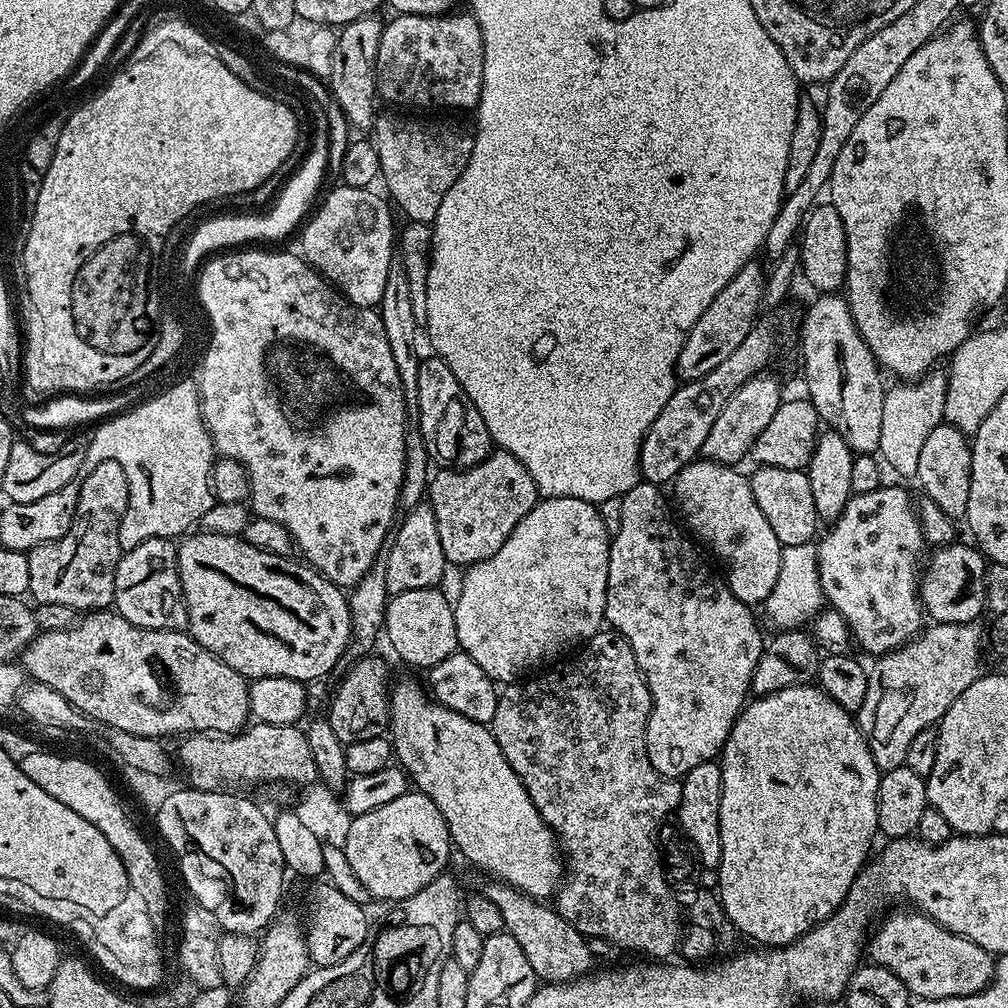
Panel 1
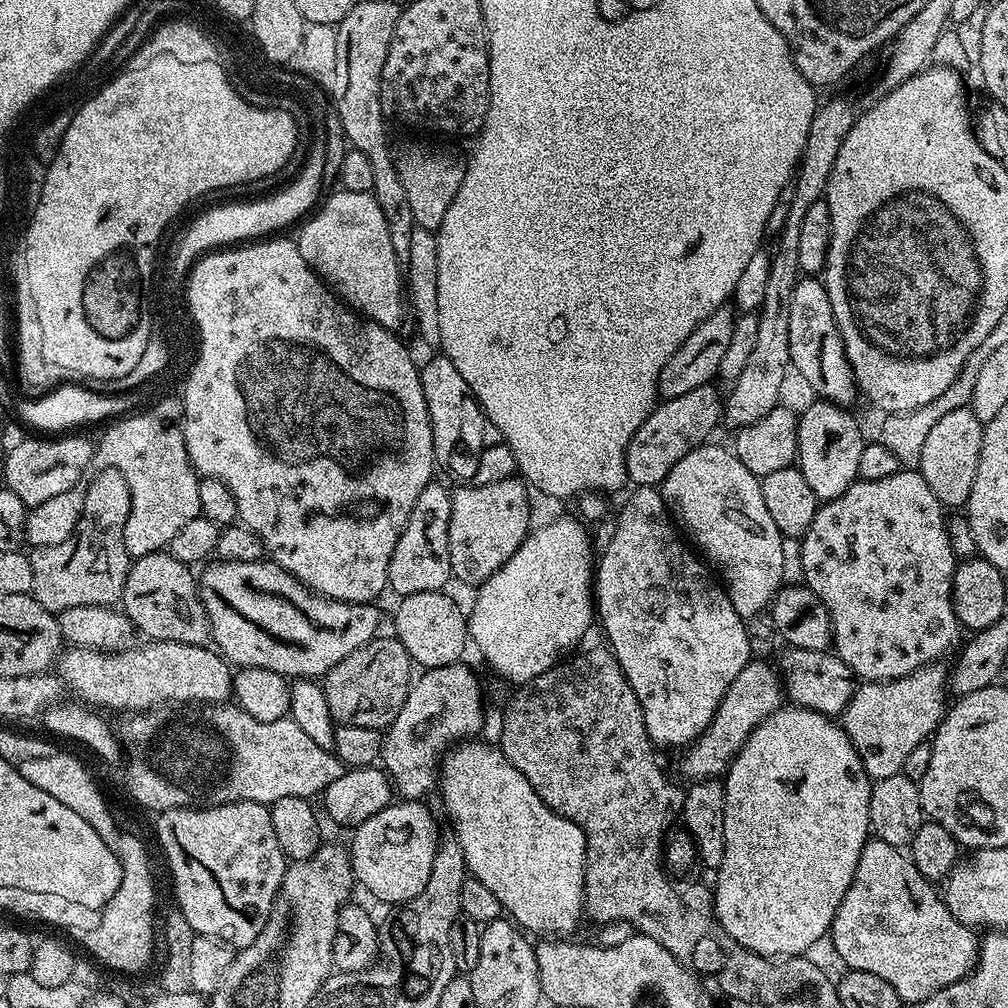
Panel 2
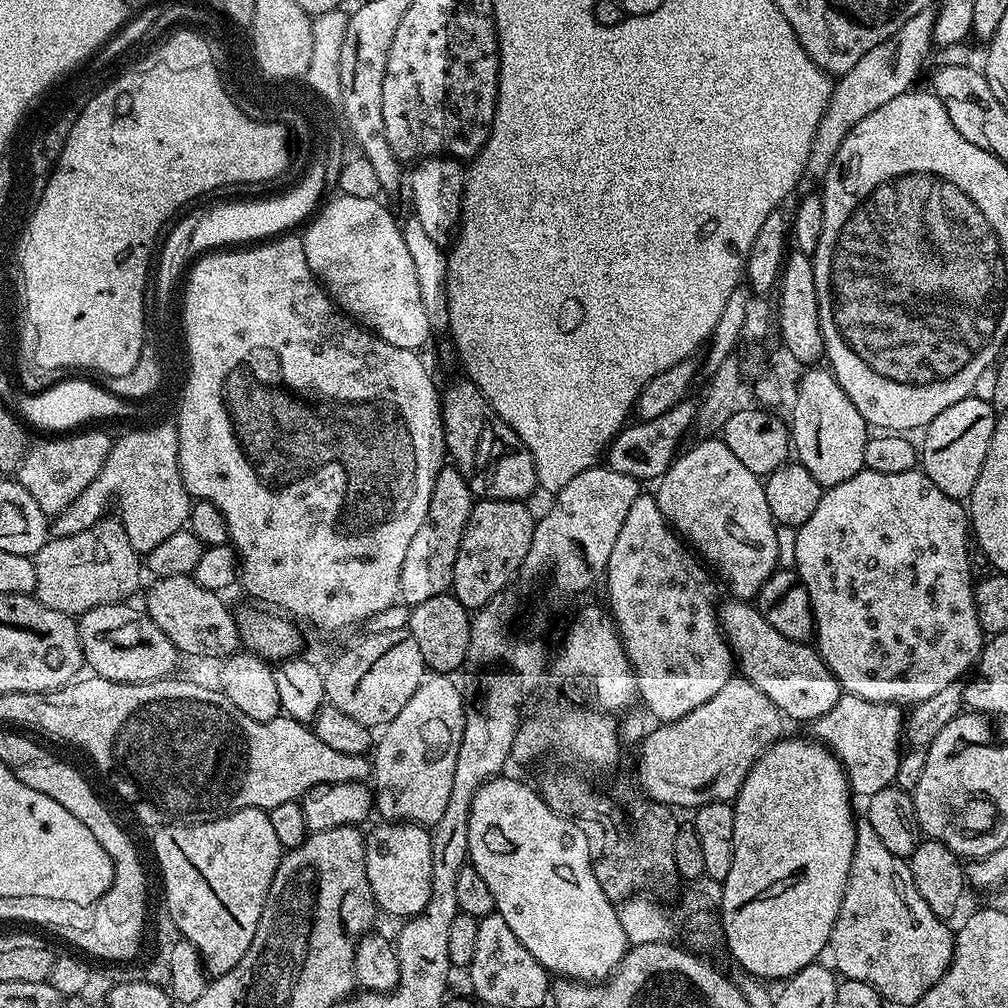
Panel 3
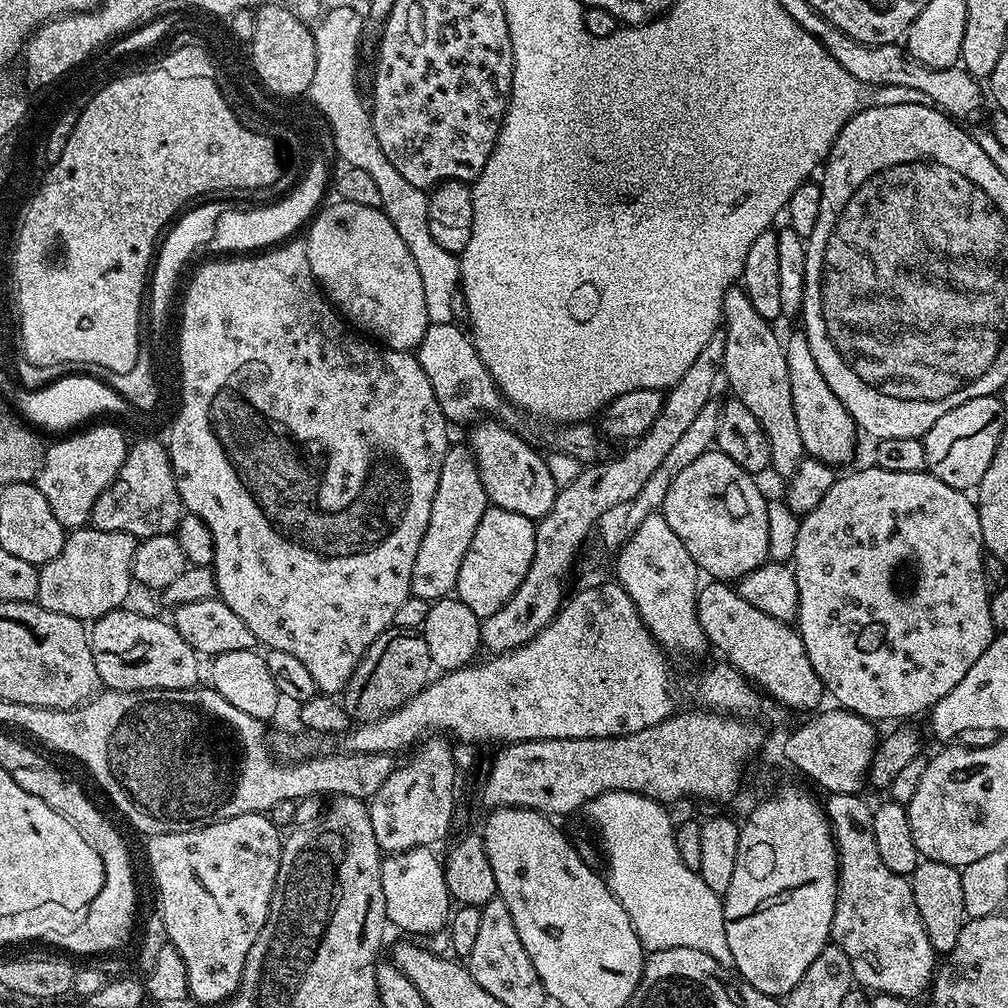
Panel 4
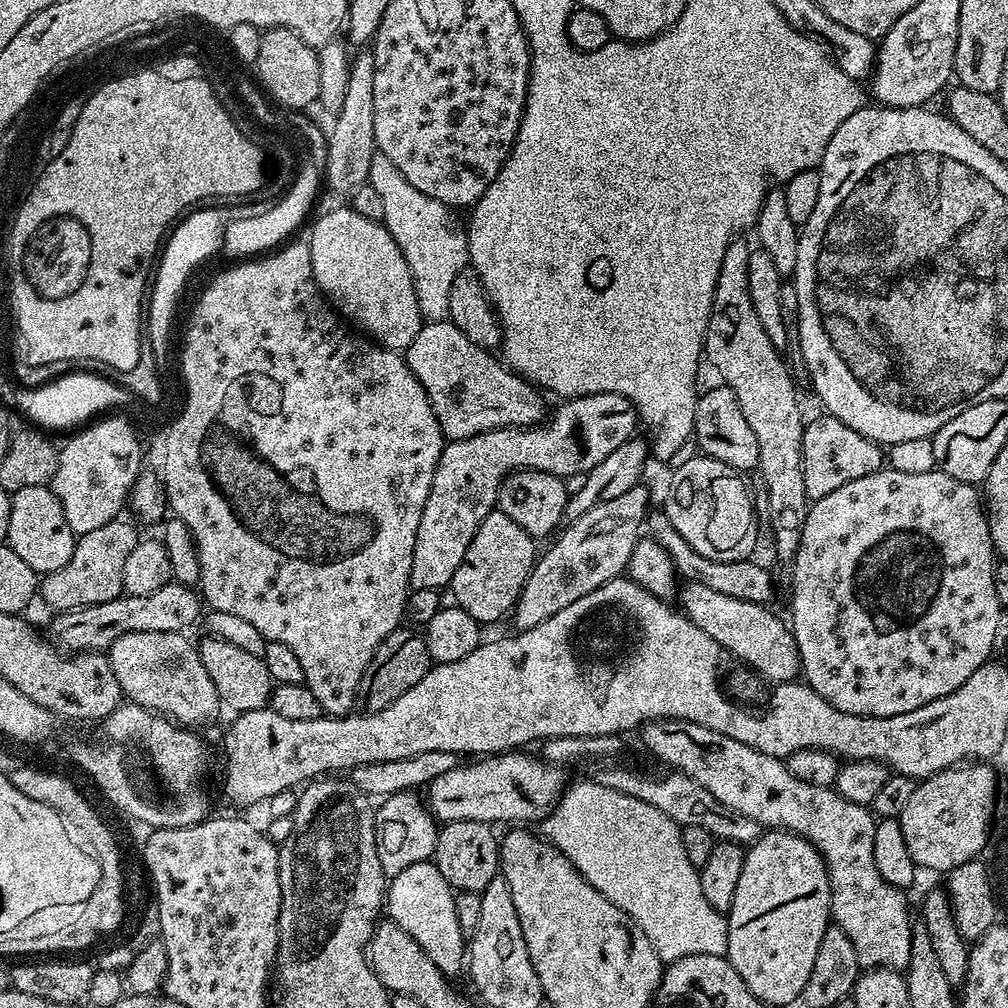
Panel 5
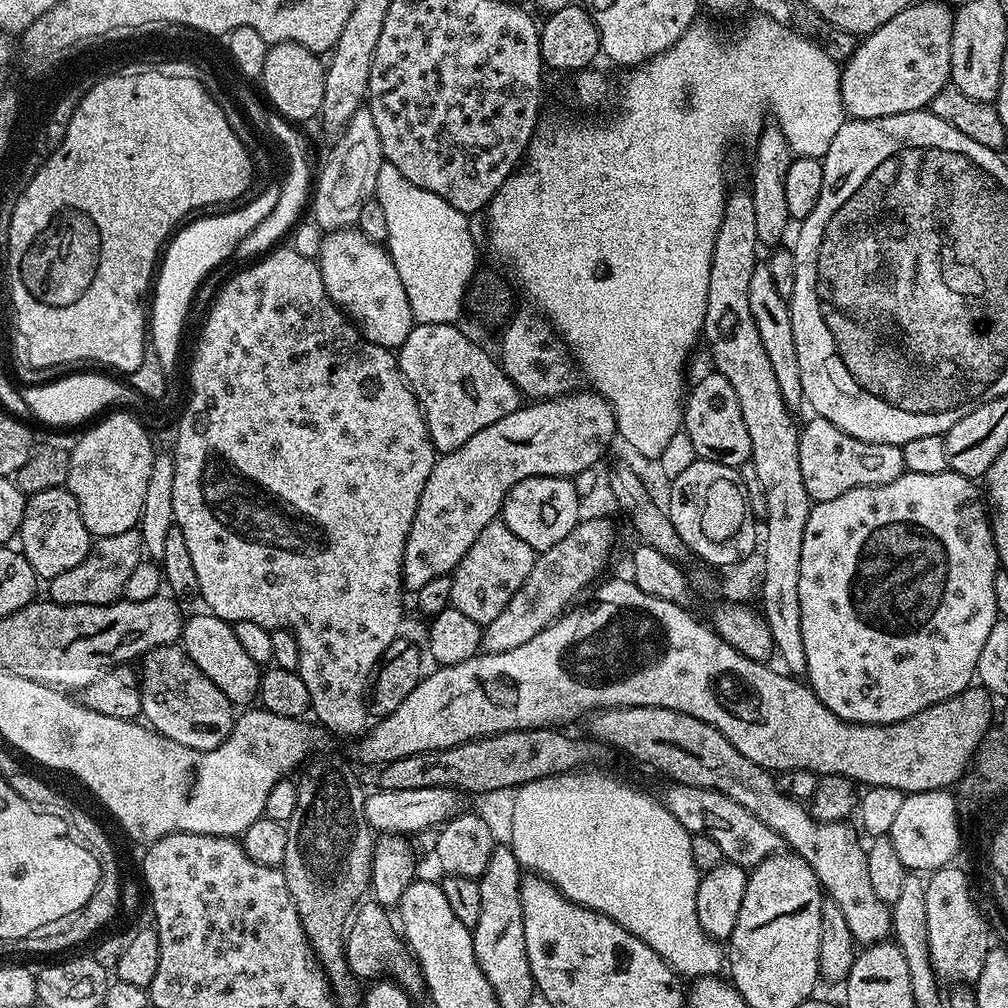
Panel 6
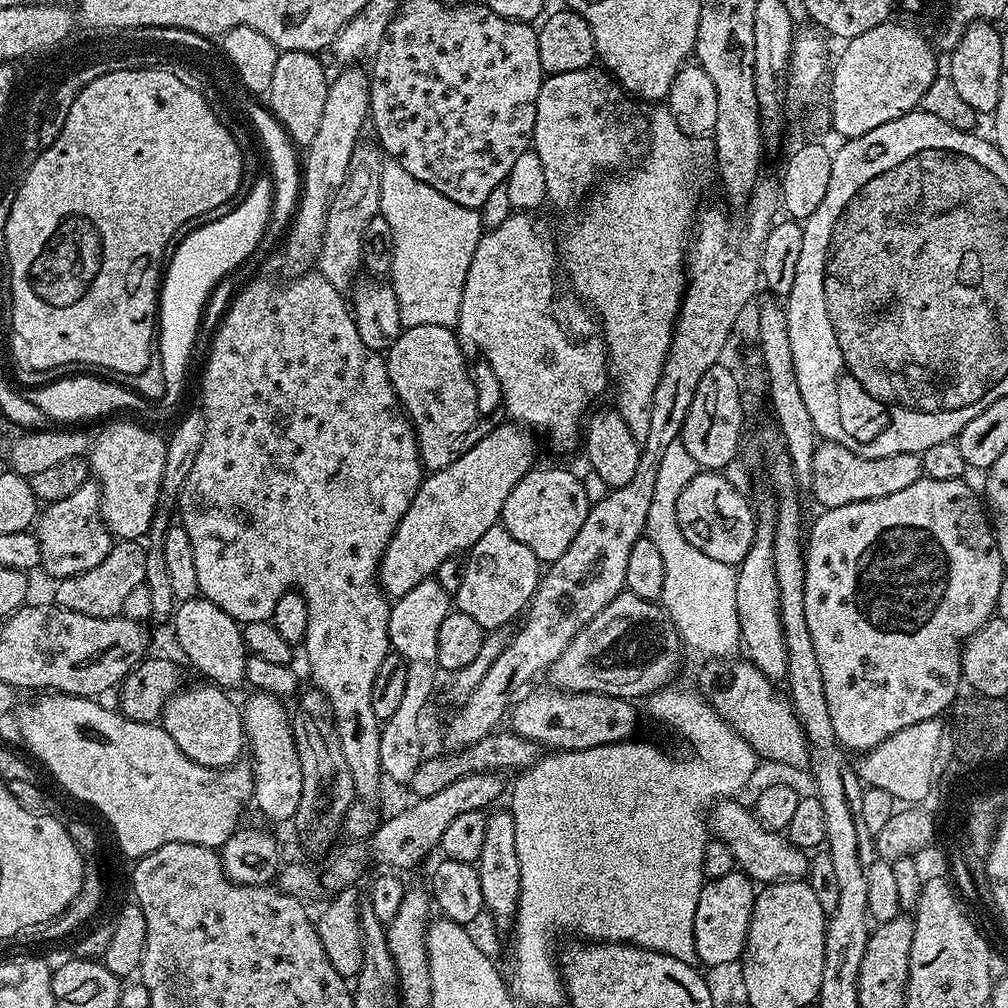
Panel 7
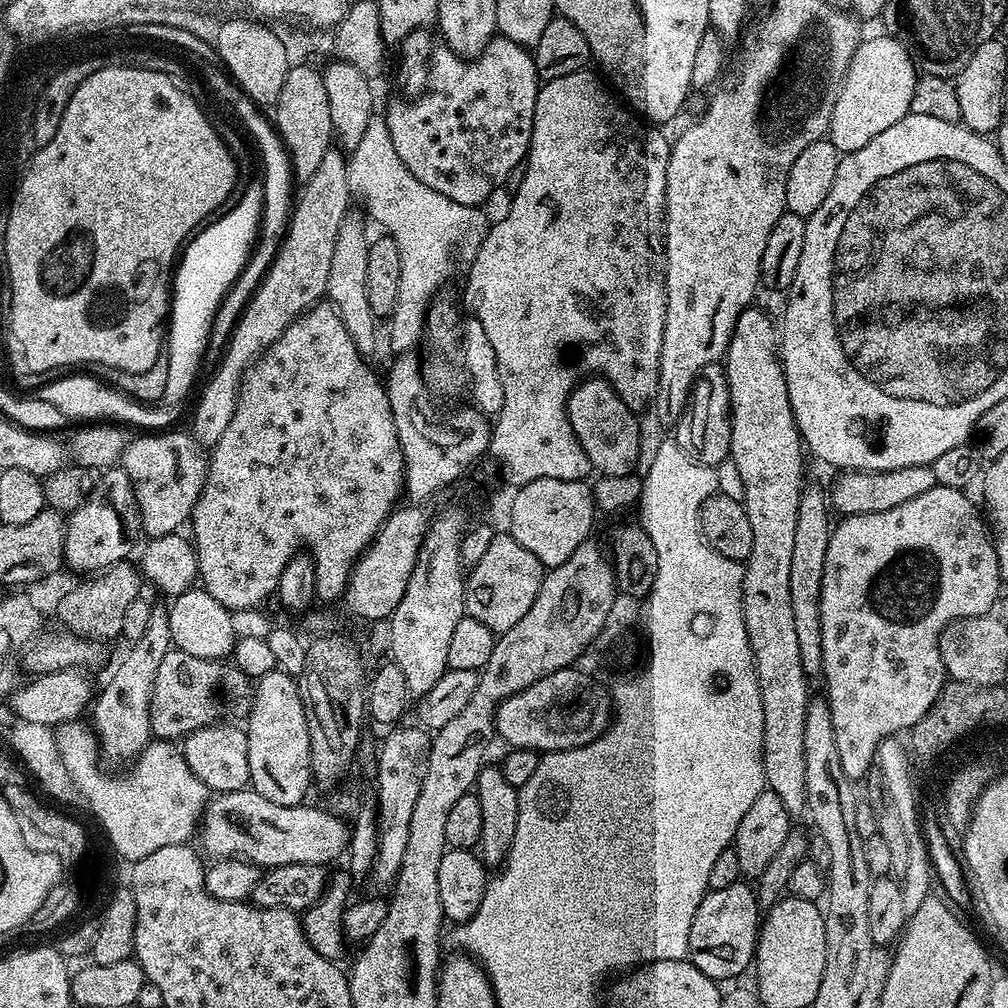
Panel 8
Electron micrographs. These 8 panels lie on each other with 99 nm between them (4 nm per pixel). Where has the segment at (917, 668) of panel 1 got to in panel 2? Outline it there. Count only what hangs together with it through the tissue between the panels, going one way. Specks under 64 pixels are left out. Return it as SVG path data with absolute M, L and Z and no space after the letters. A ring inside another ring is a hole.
M937 662L934 664L927 664L922 666L918 670L914 670L909 676L903 676L893 681L869 681L859 685L856 689L854 695L852 695L852 700L847 704L847 710L842 714L841 727L849 738L851 738L852 745L855 746L856 751L863 760L864 769L866 769L869 777L873 781L881 780L882 778L894 777L903 773L904 763L906 758L910 755L910 750L914 750L914 746L925 743L935 733L936 727L940 724L941 720L944 719L946 715L946 703L944 704L944 692L946 696L946 685L950 680L950 672L947 667L943 668L945 665L943 663Z

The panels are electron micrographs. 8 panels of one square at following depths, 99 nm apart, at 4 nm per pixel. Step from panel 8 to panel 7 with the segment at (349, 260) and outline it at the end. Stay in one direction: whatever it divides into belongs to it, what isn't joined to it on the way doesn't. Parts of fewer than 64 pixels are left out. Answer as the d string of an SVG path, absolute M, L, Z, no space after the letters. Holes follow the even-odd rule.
M367 142L357 144L354 154L350 158L348 177L344 180L343 186L333 194L328 207L320 255L314 261L320 276L326 278L326 282L330 282L330 286L341 290L353 287L354 281L357 279L356 271L359 273L362 268L360 263L362 233L370 223L370 218L380 215L384 160L381 149L375 143L372 144L367 144Z

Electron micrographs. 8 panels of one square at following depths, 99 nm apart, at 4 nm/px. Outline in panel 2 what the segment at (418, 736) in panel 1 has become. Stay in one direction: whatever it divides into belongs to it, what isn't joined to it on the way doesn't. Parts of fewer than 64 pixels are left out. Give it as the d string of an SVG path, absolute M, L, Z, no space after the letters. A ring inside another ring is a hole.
M480 738L457 743L439 764L438 793L444 799L444 808L452 819L451 831L462 846L471 879L488 887L498 897L501 909L525 933L544 932L540 934L548 938L571 937L580 915L583 917L586 912L584 863L588 839L584 831L544 805L522 770L515 768L499 747L492 745L491 748L483 744Z

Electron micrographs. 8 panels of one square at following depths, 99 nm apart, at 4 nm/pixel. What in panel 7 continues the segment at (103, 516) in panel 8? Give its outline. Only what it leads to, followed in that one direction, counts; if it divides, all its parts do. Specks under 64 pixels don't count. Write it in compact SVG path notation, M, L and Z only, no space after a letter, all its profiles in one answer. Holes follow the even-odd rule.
M95 483L84 484L70 498L43 505L34 525L34 535L40 547L40 568L55 578L82 574L90 566L98 566L110 554L114 537L104 525L100 513L100 489Z

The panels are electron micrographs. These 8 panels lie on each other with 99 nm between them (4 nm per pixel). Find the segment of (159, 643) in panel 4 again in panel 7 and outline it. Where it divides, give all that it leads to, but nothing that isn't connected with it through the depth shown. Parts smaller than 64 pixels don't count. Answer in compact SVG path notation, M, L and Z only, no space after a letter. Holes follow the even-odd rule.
M211 682L199 683L169 698L162 713L162 727L178 742L178 750L182 750L186 758L207 768L228 768L241 759L240 751L246 748L241 709L225 689Z

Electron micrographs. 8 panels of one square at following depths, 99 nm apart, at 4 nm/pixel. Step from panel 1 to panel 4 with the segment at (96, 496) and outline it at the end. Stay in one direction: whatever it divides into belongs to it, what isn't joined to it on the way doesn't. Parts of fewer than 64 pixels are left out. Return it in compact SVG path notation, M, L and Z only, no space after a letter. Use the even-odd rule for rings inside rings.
M85 526L69 531L62 550L40 568L36 600L46 610L70 614L85 622L94 622L100 616L121 607L128 591L134 588L132 563L137 537L129 532L98 530Z

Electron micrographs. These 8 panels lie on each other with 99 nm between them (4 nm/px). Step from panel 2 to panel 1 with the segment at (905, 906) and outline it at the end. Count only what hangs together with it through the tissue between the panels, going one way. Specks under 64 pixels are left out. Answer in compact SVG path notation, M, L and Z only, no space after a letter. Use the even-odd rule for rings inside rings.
M907 911L892 912L875 925L870 936L871 963L898 974L909 993L921 1000L969 996L992 981L992 975L996 973L993 953L970 942L970 938L946 930L923 912Z

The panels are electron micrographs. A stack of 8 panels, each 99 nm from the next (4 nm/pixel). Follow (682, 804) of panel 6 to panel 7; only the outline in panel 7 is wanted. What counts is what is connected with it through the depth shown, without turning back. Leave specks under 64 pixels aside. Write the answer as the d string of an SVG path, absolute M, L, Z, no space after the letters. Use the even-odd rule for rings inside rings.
M736 798L718 800L706 816L711 835L728 845L730 854L734 854L736 859L737 869L760 886L785 880L804 880L808 875L809 853L791 844L787 835L761 824L753 809L748 806L743 808L740 802Z

